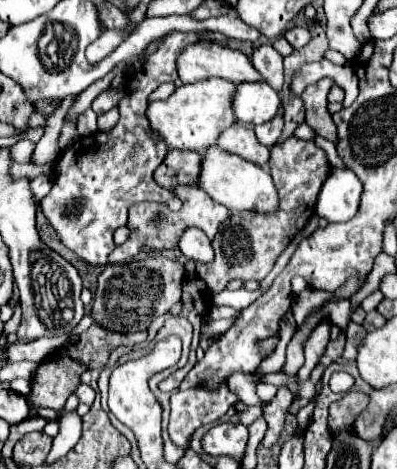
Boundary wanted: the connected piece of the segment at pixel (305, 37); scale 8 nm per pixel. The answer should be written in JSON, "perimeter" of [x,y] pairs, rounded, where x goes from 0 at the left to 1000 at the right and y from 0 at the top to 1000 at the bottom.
{"perimeter":[[[738,58],[718,70],[718,83],[738,96],[738,104],[758,104],[783,87],[783,70],[768,58]]]}

